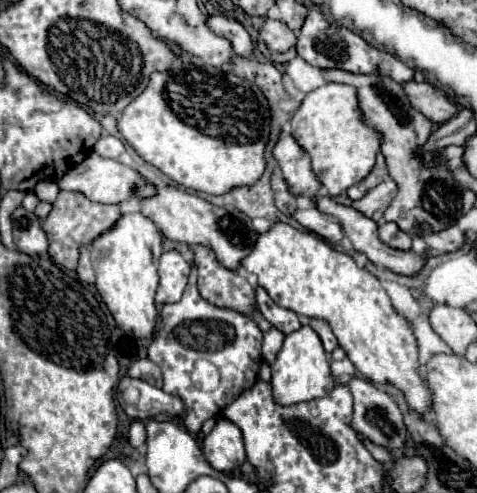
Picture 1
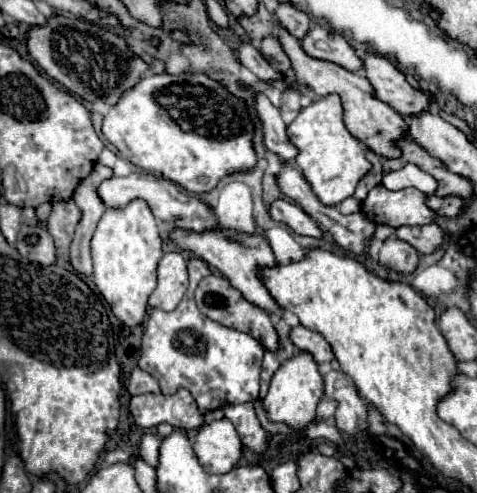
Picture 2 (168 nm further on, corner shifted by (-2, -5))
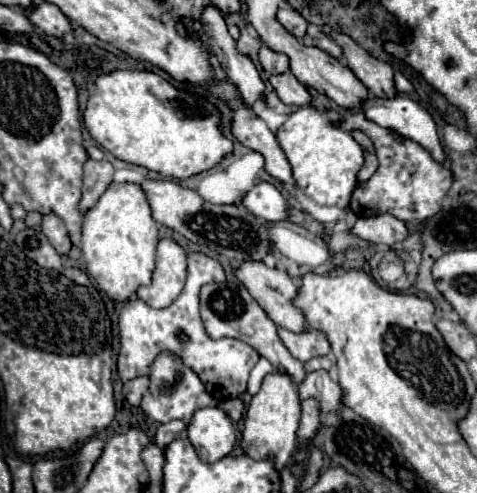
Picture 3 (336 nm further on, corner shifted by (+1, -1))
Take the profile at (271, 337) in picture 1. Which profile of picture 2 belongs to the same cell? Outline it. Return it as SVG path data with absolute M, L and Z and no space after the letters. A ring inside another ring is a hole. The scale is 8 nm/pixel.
M265 351L265 359L263 359L263 371L261 371L261 393L259 393L259 399L263 399L267 395L267 387L269 387L269 381L273 377L273 373L279 369L279 361L273 353Z

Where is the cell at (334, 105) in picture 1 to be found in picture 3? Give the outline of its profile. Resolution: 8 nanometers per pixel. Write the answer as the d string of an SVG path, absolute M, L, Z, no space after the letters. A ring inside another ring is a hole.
M312 105L298 107L288 121L278 129L276 139L284 149L290 165L296 187L312 197L318 205L336 205L346 209L352 197L352 191L358 183L356 175L364 165L364 151L352 139L348 131L340 127L344 115L338 107L330 109L316 109Z

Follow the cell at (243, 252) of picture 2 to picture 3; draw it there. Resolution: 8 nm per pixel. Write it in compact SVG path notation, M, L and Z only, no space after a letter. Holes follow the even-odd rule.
M248 259L248 261L236 263L234 275L248 289L248 293L258 301L258 305L266 311L266 315L278 327L284 327L288 331L304 331L304 327L306 327L304 325L304 315L300 313L300 309L296 309L292 305L292 297L296 295L296 287L294 287L294 283L292 283L292 279L288 277L286 271L282 271L278 267L268 267L264 261Z

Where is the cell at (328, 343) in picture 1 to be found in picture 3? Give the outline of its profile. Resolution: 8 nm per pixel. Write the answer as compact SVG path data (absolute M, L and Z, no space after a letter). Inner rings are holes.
M280 329L278 335L280 335L282 343L286 345L286 349L302 363L306 363L312 357L330 353L328 339L324 337L324 333L320 333L316 329L306 329L302 333L292 333L288 329Z

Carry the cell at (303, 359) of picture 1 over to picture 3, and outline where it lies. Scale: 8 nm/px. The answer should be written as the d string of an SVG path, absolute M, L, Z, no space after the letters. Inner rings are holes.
M272 371L264 377L260 391L254 395L248 405L248 413L244 417L244 433L242 433L242 449L252 459L272 459L276 471L282 471L288 465L288 459L296 447L296 431L300 427L302 407L298 397L298 385L292 375Z

